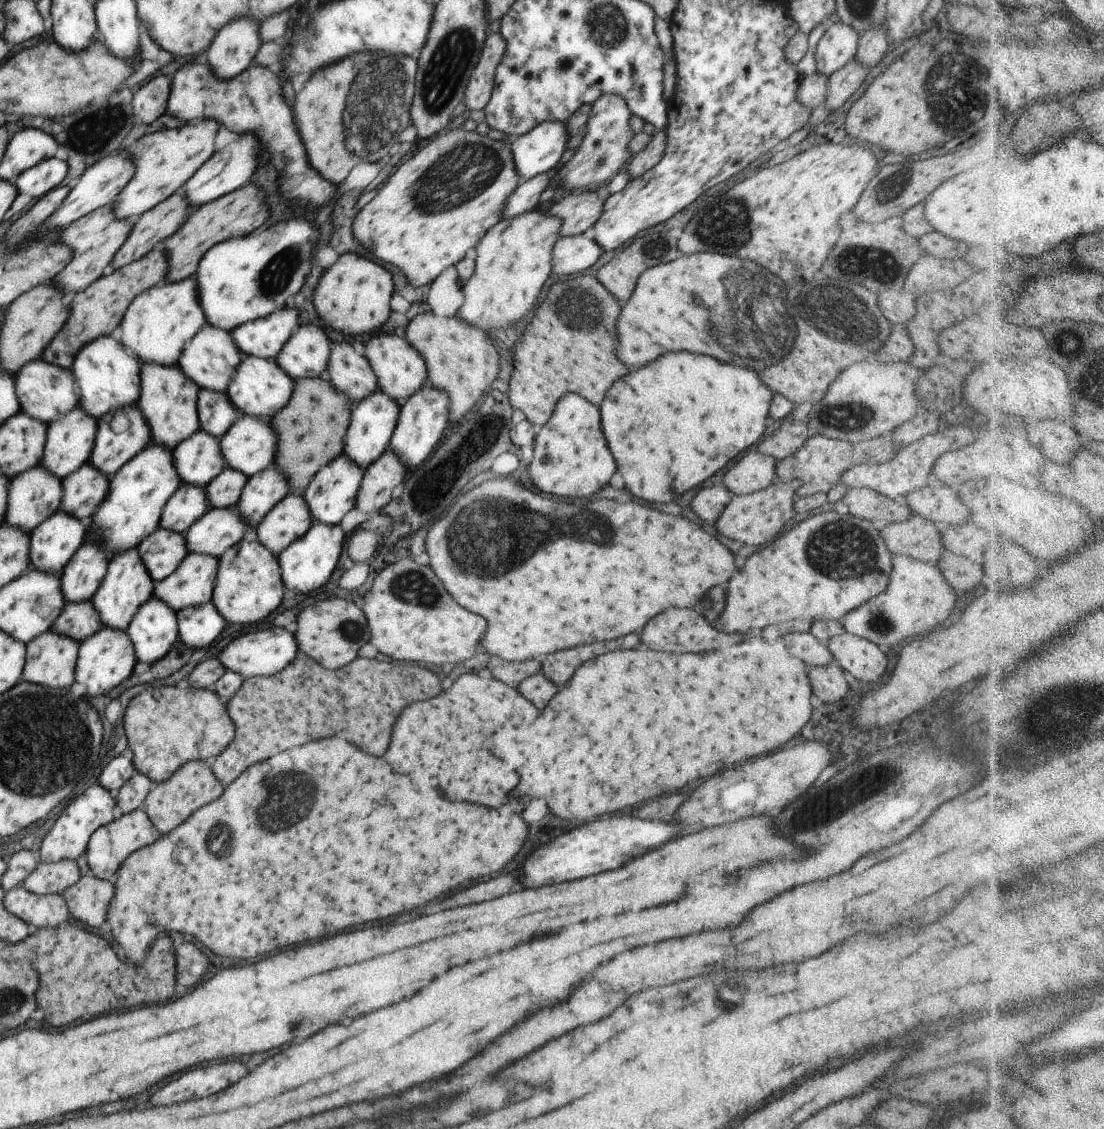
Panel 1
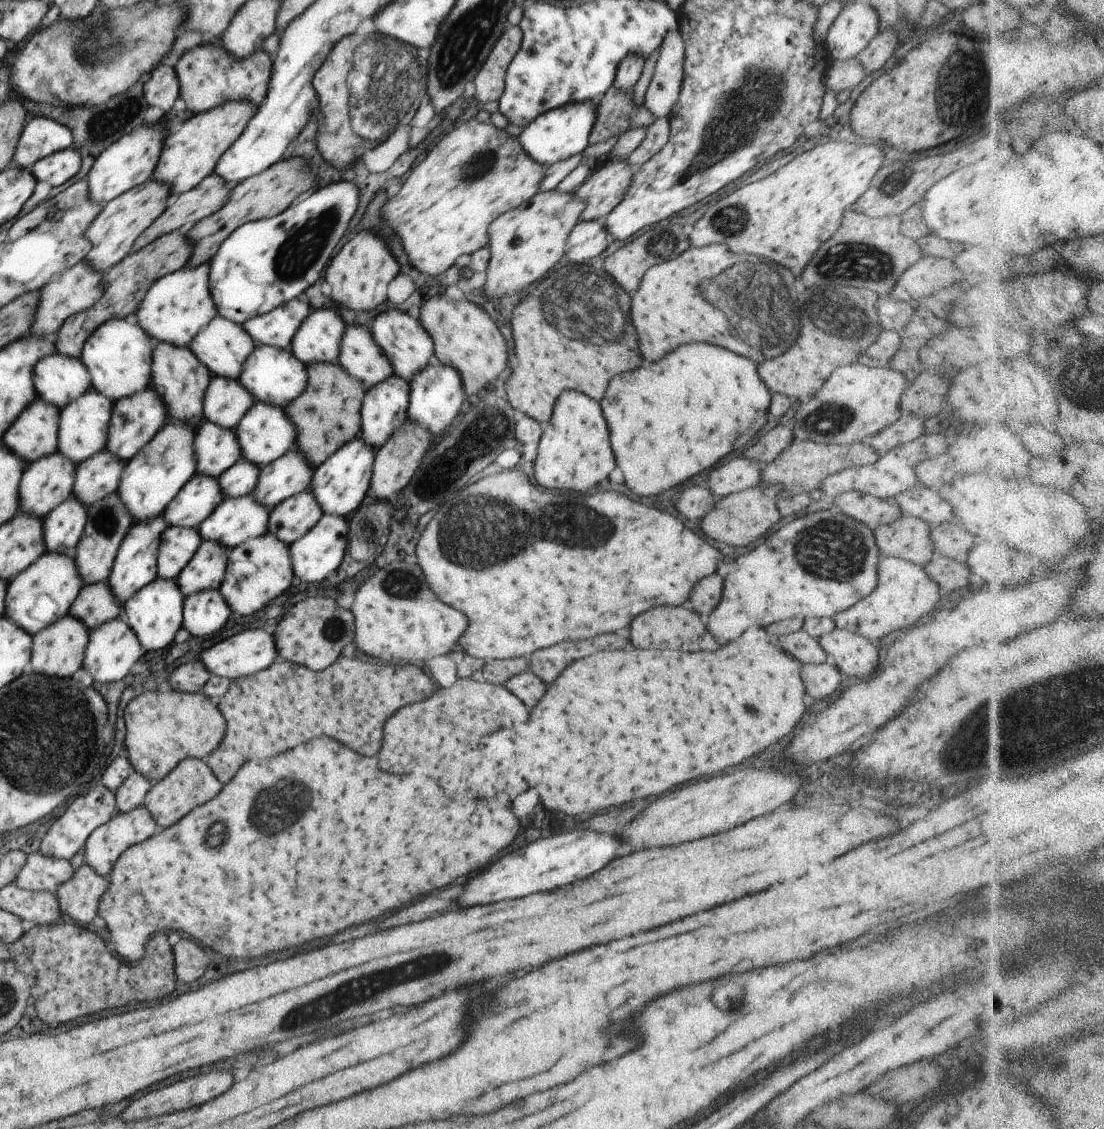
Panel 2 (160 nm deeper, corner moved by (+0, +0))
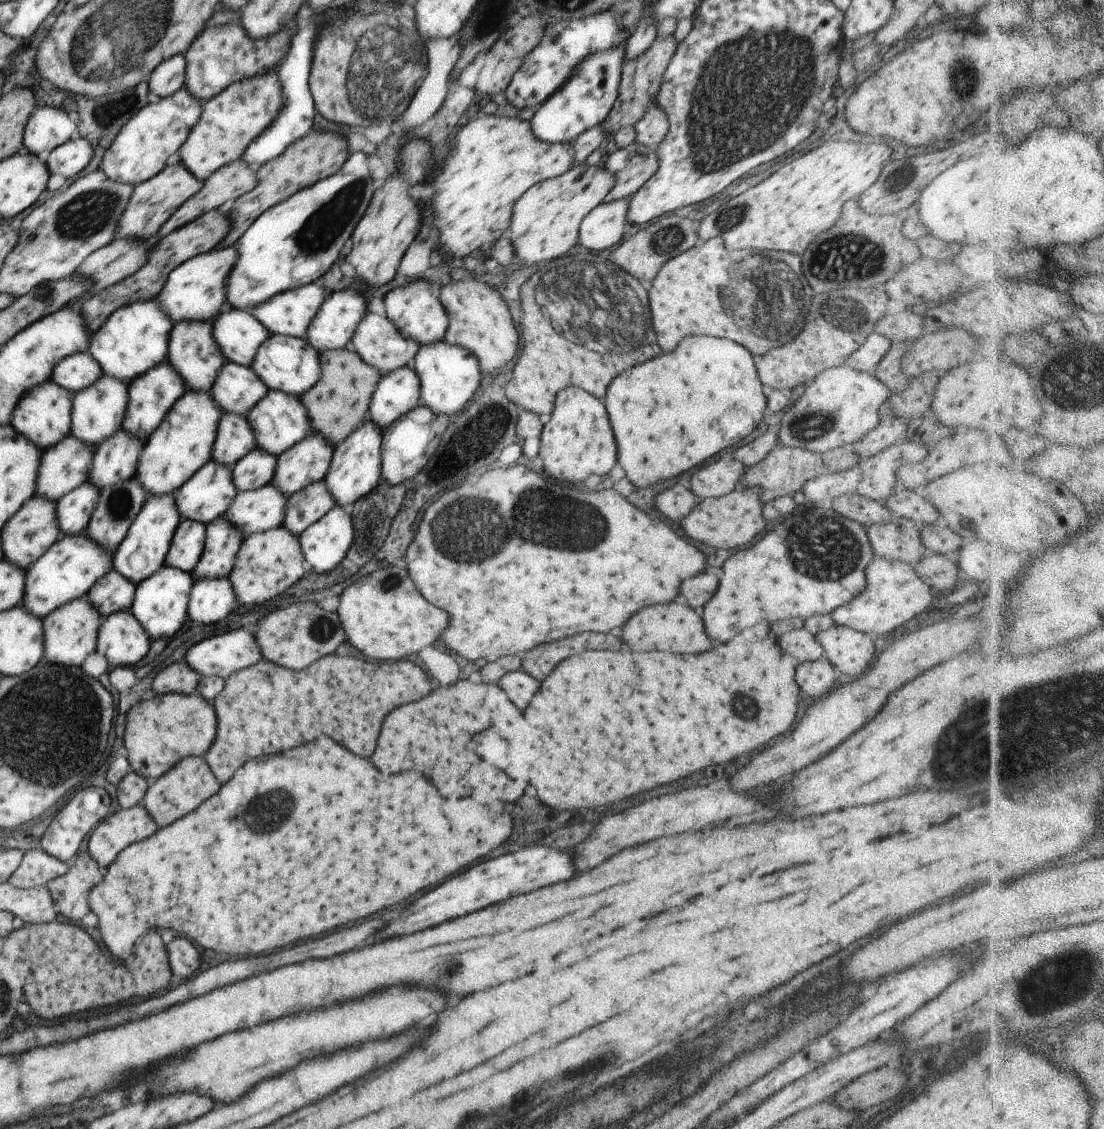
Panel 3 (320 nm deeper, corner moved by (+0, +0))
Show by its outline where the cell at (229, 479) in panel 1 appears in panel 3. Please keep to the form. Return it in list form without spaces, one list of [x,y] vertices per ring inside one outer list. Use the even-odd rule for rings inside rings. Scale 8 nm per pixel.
[[[256,447],[232,466],[232,478],[238,492],[251,491],[272,482],[277,457]]]

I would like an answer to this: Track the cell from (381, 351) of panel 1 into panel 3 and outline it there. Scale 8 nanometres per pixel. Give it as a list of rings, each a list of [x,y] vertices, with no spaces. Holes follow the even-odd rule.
[[[424,279],[409,280],[404,286],[394,286],[385,296],[387,317],[405,337],[416,339],[420,346],[444,339],[449,325],[449,312],[441,303],[441,290],[442,286],[431,285]]]

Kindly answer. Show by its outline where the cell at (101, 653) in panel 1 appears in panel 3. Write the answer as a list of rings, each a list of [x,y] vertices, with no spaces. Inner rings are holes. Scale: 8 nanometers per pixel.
[[[130,610],[113,612],[107,615],[100,625],[96,651],[105,656],[110,667],[133,667],[148,654],[152,642],[151,636]]]

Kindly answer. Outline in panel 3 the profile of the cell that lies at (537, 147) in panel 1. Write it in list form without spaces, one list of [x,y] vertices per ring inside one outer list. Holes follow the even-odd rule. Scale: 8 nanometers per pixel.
[[[627,40],[614,48],[591,52],[585,61],[577,64],[571,77],[541,104],[532,117],[531,127],[539,139],[551,143],[572,142],[582,131],[596,126],[608,116],[619,91],[626,44]]]

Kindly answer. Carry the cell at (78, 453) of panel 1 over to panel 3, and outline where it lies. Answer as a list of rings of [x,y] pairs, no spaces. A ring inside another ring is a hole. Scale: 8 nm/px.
[[[102,374],[94,384],[75,393],[71,412],[70,434],[88,443],[94,452],[111,434],[121,428],[127,414],[129,386],[130,382]]]

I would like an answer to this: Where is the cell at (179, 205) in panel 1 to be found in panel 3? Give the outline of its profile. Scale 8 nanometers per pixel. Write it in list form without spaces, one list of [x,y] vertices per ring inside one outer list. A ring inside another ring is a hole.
[[[236,159],[230,164],[221,166],[205,180],[203,188],[198,193],[191,196],[187,201],[184,201],[184,204],[181,204],[180,208],[177,208],[176,212],[172,213],[172,216],[158,229],[156,238],[164,238],[173,230],[196,220],[196,217],[202,213],[212,209],[218,209],[226,200],[236,200],[240,195],[250,192],[256,185],[256,168],[250,166],[244,159]]]

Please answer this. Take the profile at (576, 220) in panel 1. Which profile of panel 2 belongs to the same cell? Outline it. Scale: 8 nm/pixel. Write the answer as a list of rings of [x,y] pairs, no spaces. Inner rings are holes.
[[[614,159],[604,165],[603,160],[598,163],[598,170],[574,192],[587,202],[581,220],[605,220],[624,200],[635,175],[630,166],[627,159]]]

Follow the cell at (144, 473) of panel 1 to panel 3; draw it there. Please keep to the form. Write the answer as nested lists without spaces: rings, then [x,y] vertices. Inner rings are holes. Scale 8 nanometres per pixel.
[[[190,389],[185,392],[170,412],[158,425],[154,434],[147,438],[145,447],[140,453],[137,466],[136,480],[144,487],[148,497],[175,493],[199,468],[202,468],[211,459],[213,446],[216,440],[220,419],[224,416],[223,408],[215,401],[209,392]]]

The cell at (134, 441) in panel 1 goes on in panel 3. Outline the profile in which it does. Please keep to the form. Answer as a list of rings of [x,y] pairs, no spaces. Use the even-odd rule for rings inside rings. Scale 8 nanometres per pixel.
[[[165,360],[162,364],[147,370],[142,376],[136,377],[130,382],[127,414],[121,428],[132,433],[139,440],[146,440],[164,420],[174,402],[188,391],[189,386],[185,383],[182,375],[168,360]]]

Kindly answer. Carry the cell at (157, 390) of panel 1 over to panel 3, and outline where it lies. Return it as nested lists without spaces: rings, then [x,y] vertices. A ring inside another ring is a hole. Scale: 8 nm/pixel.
[[[213,320],[177,322],[171,332],[168,347],[168,362],[182,375],[190,389],[209,392],[215,383],[218,371],[228,360],[213,335]]]

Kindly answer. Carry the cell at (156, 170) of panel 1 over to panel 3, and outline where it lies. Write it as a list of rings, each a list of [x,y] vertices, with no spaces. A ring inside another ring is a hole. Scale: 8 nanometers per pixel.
[[[274,69],[229,84],[219,95],[203,103],[199,121],[180,149],[180,162],[198,180],[205,181],[221,166],[240,159],[248,145],[257,139],[282,108],[282,85]]]

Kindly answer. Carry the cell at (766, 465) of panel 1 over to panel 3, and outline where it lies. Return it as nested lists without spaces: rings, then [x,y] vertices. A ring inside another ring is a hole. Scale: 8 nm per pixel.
[[[724,452],[722,458],[704,464],[702,468],[698,468],[698,472],[692,476],[690,480],[690,488],[696,496],[700,498],[718,498],[732,492],[740,487],[740,480],[745,472],[746,467],[739,460],[728,458],[728,454]]]

